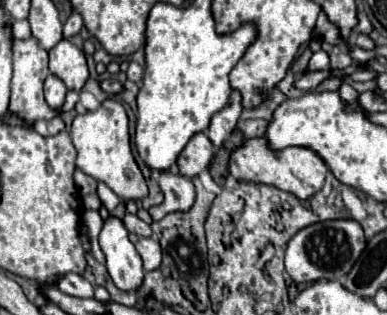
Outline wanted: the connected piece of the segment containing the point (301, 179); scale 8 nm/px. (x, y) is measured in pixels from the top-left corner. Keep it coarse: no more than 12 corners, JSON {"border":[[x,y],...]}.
{"border":[[262,139],[230,155],[238,181],[314,197],[328,173],[310,149],[274,153]]}

